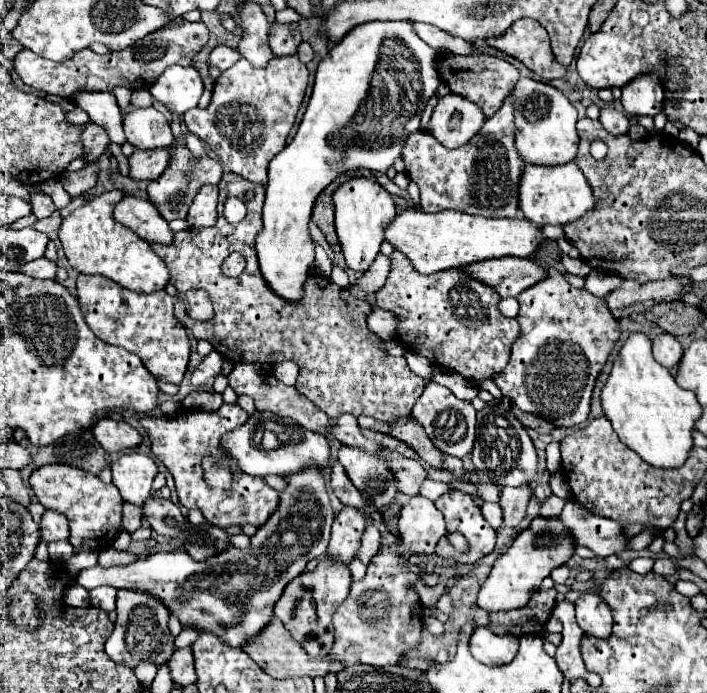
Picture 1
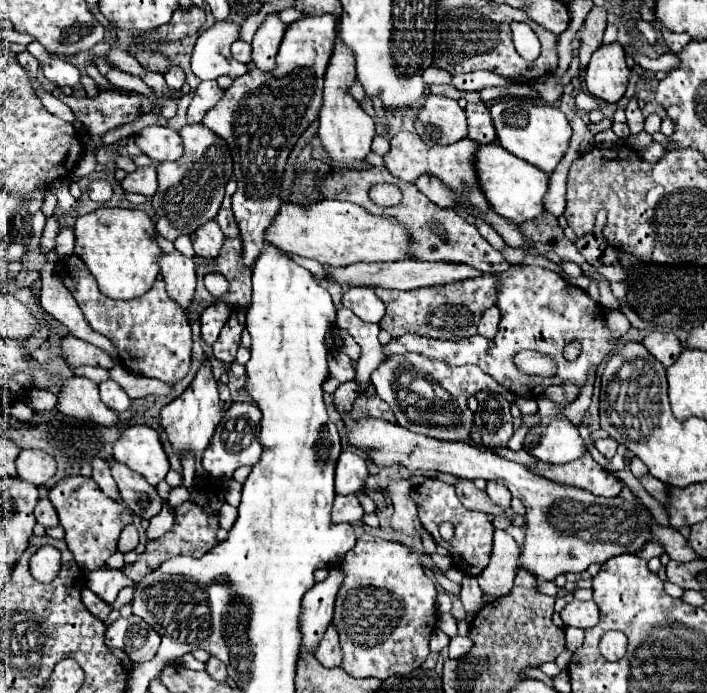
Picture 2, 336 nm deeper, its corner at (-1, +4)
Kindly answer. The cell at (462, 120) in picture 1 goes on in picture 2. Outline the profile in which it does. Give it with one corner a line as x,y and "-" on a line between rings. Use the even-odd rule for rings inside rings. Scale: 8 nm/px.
427,95
423,107
417,111
415,131
427,145
451,145
451,143
467,137
465,111
459,107
459,103
455,99
449,99
443,95

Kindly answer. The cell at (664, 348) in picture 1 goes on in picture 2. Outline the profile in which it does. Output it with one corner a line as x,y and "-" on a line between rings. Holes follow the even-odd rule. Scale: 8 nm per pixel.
651,331
645,339
643,345
647,347
647,351
661,361
665,367
673,365
675,359
679,357
679,353
683,351
681,341
671,333
671,331

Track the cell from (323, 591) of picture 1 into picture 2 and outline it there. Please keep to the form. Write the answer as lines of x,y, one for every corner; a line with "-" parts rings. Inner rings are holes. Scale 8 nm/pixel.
329,625
329,629
325,631
325,637
323,637
321,645
317,647
315,659
325,667
341,665
341,647
339,647
339,637
337,637
337,631
333,629
333,625

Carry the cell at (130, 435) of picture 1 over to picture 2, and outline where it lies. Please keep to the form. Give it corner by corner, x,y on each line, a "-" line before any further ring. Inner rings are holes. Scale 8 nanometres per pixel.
73,375
61,381
61,391
57,397
59,397
57,411
65,415
71,415
77,419
91,419
107,427
117,423
117,413
103,405
97,383
87,377

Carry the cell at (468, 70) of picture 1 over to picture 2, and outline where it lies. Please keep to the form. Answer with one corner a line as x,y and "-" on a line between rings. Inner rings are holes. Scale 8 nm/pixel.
469,103
467,105
467,125
469,125
469,137
481,145
495,141
495,127
491,121
491,115
485,107
485,103

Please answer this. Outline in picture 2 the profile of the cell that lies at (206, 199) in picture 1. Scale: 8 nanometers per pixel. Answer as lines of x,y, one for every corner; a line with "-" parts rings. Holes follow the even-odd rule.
207,221
205,225
201,225
201,229
197,229
191,235
195,253
203,259
215,259
221,245
223,245
223,233
217,225
217,221

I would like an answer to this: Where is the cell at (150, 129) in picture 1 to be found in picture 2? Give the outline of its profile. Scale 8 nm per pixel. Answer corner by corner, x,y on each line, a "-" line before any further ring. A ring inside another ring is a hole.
145,127
141,133
135,135
137,147
151,157
155,163
163,161
177,161
183,155
183,141
177,131
169,127

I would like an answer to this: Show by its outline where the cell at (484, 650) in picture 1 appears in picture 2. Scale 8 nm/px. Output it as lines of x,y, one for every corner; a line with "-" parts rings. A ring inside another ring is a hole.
457,635
457,637
453,637
451,643
449,643
449,657
451,657
451,659
457,659
457,657
469,653
471,647
473,647
473,641
471,641
469,637

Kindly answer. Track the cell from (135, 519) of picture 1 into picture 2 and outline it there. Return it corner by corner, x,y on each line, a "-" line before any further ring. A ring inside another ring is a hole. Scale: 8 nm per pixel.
93,459
91,461
91,467
93,467
93,473
91,473
91,479
99,485
99,489
111,497
111,499
119,499
119,489
111,477
111,471
107,467
107,461
105,459

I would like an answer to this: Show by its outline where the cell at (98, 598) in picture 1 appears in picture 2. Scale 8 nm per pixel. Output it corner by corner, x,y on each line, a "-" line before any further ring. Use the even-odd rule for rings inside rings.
97,569
87,575
87,589
107,603
113,603
125,585
133,585
133,581
117,569

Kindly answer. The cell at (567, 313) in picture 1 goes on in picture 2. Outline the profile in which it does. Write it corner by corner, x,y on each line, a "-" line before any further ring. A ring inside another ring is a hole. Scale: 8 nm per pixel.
511,265
509,271
499,275
497,293
499,293
497,307
501,311
501,323
493,339
473,335
461,341
437,341
437,339
421,337
417,333
405,333
383,345
385,355
403,355
415,351
427,355
429,359
445,361
449,365
477,365
511,393
523,399
533,399
533,395
541,395
543,389
547,389
549,385
561,385
565,381
583,387
587,381
589,367
591,365
597,367
613,351
615,339
611,339
605,321
601,319
601,315
591,313
591,307
599,307
599,305
583,289
573,287
561,275
535,265
533,267
-
569,341
581,343
581,355
575,361
567,361
563,357
563,347
-
523,349
541,351
553,357
557,361
557,373
553,377
531,377
521,373
515,367
513,357

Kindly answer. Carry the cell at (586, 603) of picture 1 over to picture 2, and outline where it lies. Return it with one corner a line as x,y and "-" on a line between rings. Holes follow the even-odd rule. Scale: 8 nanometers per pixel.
573,599
565,605
561,611
561,619
567,627
576,627
579,629
589,629
599,623
599,609
595,601
579,601

